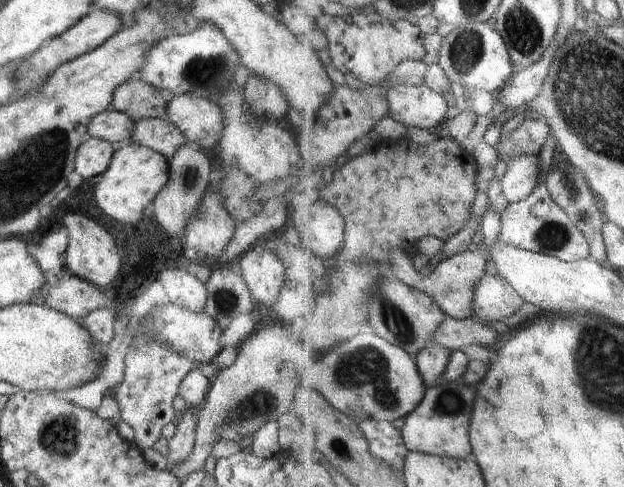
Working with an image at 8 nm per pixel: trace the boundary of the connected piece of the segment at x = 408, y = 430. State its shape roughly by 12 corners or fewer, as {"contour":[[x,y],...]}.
{"contour":[[430,386],[402,429],[409,450],[471,455],[476,388]]}

